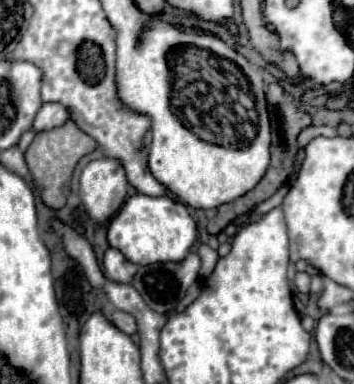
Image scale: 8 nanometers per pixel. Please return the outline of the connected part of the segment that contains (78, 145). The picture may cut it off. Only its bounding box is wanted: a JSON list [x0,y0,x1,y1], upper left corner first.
[25,120,97,210]

